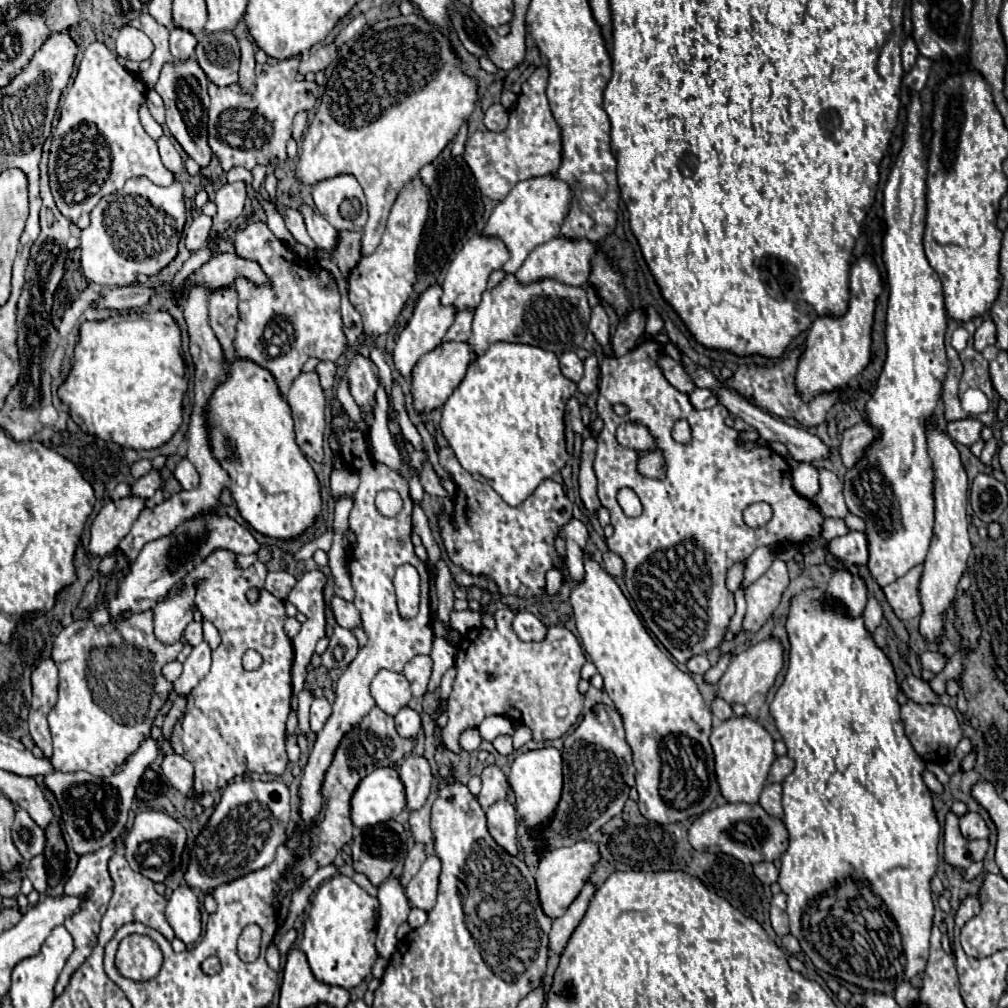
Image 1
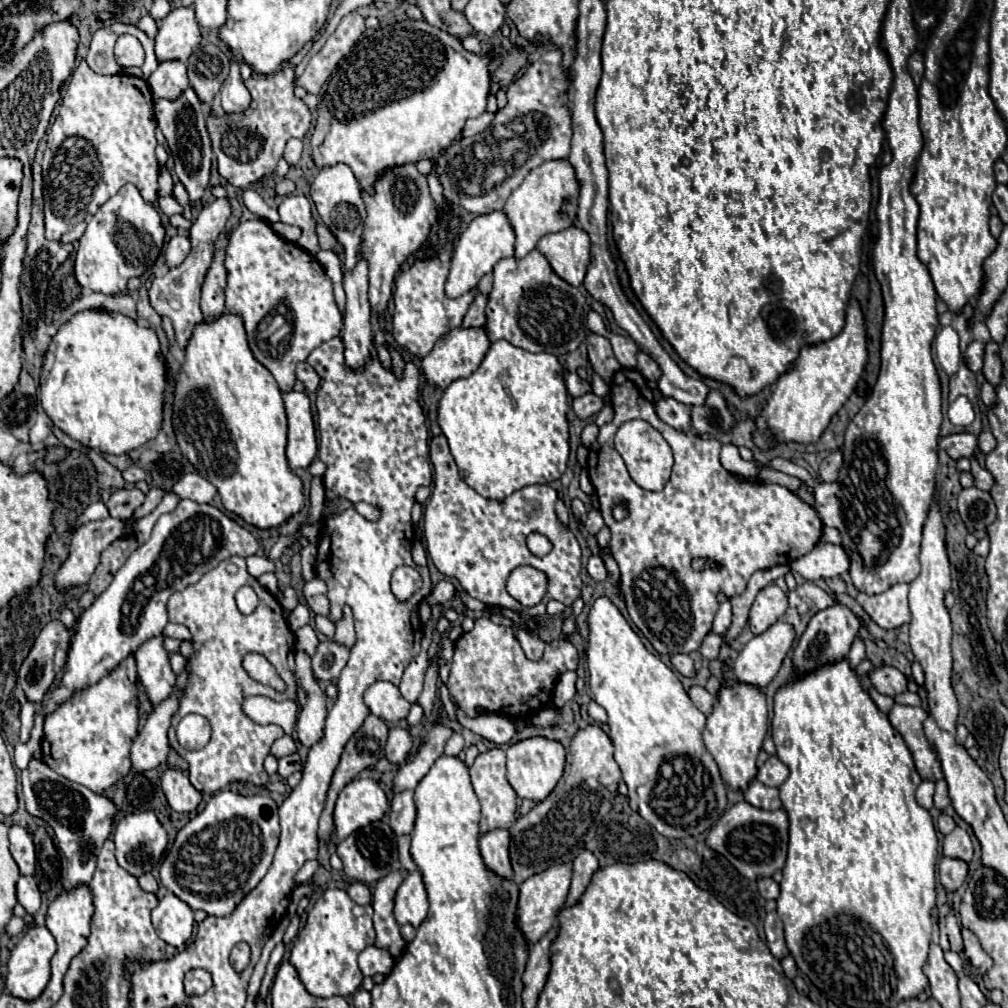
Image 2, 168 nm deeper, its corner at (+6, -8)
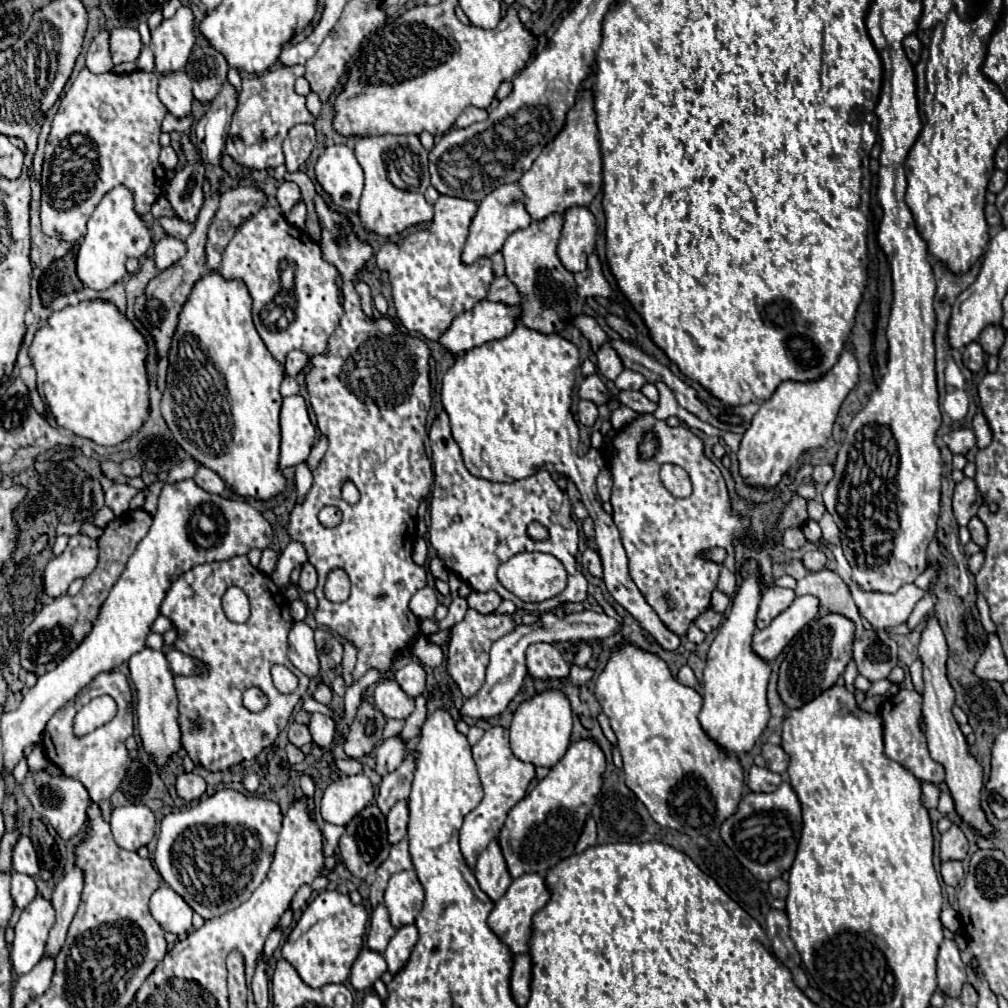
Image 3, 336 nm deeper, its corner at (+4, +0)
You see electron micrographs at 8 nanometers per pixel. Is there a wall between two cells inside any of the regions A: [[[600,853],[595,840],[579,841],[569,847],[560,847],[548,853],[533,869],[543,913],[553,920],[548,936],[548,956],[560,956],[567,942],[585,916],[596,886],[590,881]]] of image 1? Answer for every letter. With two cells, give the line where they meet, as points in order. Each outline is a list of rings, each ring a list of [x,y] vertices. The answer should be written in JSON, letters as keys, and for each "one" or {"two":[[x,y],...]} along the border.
{"A":{"two":[[589,880],[582,885],[566,910],[554,920]]}}

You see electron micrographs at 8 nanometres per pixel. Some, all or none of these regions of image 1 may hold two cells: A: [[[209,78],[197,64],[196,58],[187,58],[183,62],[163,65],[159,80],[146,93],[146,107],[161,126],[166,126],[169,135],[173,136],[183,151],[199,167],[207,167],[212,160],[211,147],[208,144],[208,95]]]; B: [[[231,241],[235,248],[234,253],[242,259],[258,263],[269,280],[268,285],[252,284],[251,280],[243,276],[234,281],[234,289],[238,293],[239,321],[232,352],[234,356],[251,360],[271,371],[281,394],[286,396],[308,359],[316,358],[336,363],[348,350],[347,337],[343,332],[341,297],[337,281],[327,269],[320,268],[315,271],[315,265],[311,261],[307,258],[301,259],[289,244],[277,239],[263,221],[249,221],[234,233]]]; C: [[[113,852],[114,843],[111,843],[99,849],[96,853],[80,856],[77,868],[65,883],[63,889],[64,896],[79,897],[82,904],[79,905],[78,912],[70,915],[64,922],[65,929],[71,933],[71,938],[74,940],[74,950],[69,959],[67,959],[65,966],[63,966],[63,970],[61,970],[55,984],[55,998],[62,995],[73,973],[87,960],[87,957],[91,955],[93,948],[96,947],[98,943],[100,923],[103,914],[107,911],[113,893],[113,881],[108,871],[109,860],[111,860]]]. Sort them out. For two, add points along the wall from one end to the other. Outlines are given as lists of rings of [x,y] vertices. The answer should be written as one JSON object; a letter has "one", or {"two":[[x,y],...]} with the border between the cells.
{"A":{"two":[[152,89],[162,100],[165,109],[165,125]]},"B":"one","C":"one"}

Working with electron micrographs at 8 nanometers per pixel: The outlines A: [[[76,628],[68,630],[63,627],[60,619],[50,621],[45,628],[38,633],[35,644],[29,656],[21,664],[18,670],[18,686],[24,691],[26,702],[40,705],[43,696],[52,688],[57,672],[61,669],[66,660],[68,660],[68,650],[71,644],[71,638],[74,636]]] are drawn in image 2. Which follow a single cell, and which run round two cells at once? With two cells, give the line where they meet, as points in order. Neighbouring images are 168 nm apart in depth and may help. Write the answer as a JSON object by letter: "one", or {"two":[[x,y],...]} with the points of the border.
{"A":"one"}

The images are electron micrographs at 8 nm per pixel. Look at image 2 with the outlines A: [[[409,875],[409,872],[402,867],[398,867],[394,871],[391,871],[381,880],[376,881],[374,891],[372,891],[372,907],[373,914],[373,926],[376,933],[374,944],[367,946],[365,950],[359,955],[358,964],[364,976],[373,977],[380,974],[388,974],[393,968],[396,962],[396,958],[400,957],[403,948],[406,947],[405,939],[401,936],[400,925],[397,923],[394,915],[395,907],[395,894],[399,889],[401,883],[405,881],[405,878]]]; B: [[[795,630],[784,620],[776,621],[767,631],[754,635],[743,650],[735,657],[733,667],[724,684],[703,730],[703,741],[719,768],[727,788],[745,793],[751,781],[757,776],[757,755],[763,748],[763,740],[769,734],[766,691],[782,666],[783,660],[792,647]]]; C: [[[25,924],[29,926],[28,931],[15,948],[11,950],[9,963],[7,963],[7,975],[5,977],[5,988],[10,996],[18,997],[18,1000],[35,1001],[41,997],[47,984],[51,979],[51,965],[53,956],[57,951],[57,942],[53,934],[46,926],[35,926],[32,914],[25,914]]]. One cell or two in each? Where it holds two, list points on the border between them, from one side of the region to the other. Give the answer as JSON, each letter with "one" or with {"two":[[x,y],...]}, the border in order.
{"A":{"two":[[373,944],[385,948],[395,958]]},"B":{"two":[[727,676],[736,682],[751,684],[764,690]]},"C":"one"}

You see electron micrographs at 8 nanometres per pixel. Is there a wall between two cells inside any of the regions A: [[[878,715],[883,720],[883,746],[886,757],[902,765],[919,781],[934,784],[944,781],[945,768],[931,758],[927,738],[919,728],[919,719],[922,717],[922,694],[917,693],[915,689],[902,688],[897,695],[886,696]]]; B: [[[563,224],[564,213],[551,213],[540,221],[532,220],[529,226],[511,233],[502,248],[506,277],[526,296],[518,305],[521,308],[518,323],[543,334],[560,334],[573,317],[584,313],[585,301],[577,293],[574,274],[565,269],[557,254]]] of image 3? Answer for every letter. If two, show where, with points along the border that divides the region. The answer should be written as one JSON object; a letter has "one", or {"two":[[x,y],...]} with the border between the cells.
{"A":"one","B":"one"}

